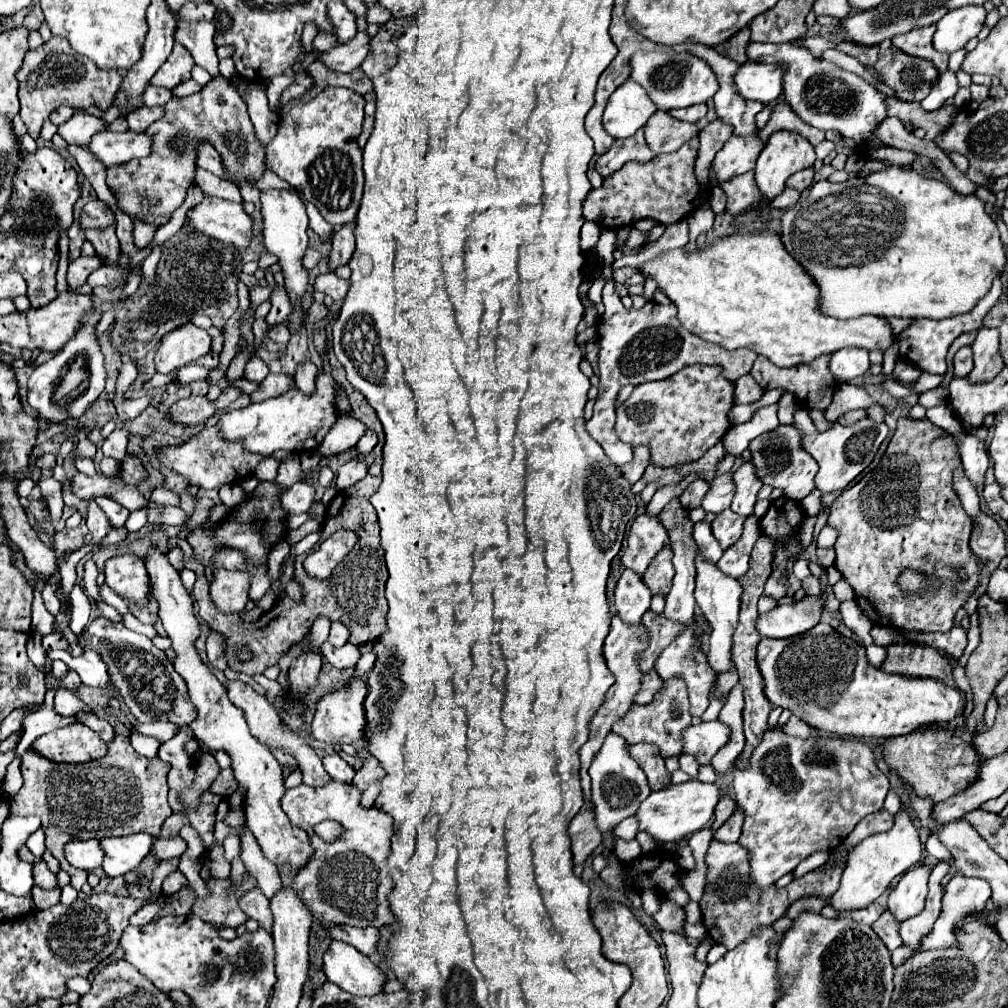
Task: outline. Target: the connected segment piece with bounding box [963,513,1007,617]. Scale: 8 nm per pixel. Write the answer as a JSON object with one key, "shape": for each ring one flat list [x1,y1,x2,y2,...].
{"shape":[[981,513,977,517,977,523,973,525,969,547,979,559,979,585,963,605,963,609,967,611,967,617,971,617,975,613,977,599,987,591,987,579,989,579,991,571,997,569,1001,559,1007,555,1005,533,991,515]]}

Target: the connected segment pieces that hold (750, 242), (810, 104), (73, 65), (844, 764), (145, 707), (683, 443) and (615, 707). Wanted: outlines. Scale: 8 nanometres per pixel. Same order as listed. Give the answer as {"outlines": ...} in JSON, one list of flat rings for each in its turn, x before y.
{"outlines":[[[773,231,737,233,723,239,715,239,711,245,695,251,673,249,659,255,655,261,639,267,645,277,655,277,657,285,675,303,677,317,683,327,703,337,709,343,719,343,725,349,749,347,765,355,777,367,795,367,811,363,821,355,831,355,843,347,859,347,867,351,887,351,897,335,893,333,887,319,865,315,857,319,835,319,821,313,819,287,813,277,797,263,783,247,781,237]],[[751,41,745,53,749,61,777,63,787,71,791,69,791,77,785,77,783,93,793,93,793,103,789,105,805,123,823,131,835,129,843,137,853,139,857,145,863,143,863,151,881,145,879,141,871,139,871,131,877,127,877,123,881,123,887,117,883,103,885,95,867,81,863,81,859,75,849,73,833,63,827,63,821,57,813,57,805,47,797,47,793,43,773,45,773,43]],[[53,37,51,41,43,43,39,49,29,49,23,57,23,65,17,71,19,81,19,101,21,101,21,119,29,127,29,135,33,139,39,139,41,127,45,119,61,105,79,109,79,107,91,107,97,105,101,109,109,109,115,101,115,93,123,81,119,71,101,71,95,67,91,59,85,59,73,47,69,41,61,37]],[[767,729,759,741,759,745,753,749,751,757,749,757,749,767,739,771,739,769,733,769,733,791,735,791,735,801,739,805,739,809,745,813,745,821,743,821,743,833,739,837,739,843,749,851,751,859,749,859,749,865,751,865,751,873,749,873,749,883,755,885,759,891,763,889,769,889,771,885,775,885,775,881,779,877,783,877,785,873,791,873,803,859,807,859,809,855,817,853,817,851,831,851,835,845,839,845,851,831,853,827,861,821,861,817,869,815,869,813,875,813,883,807,883,799,889,791,889,779,885,773,881,773,881,769,877,767,877,761,875,761,875,755,871,751,871,747,859,739,853,739,853,737,809,737,809,739,801,739,801,737,793,737,793,735,787,735,783,733,781,729]],[[97,617,79,635,79,645,83,651,97,651,101,655,113,687,121,693,125,705,139,723,169,721,181,725,191,723,197,717,197,707,193,707,193,701,189,699,185,679,181,679,173,663,149,637,129,631,121,621]],[[683,367,683,371,677,371,677,375,671,375,669,379,637,385,631,397,617,407,615,431,621,441,633,447,639,447,639,445,649,447,653,465,675,467,679,463,697,461,713,445,721,441,721,437,731,427,727,415,733,409,733,405,735,405,735,385,723,377,721,367]],[[613,615,613,621,611,621,611,631,605,639,605,647,603,647,603,655,605,655,605,661,607,661,607,667,609,671,615,675,615,683,609,687,607,695,605,695,605,703,599,707,597,715,593,717,591,721,591,735,589,735,589,741,581,747,579,755,581,755,581,785,583,785,583,795,585,795,585,807,591,807,589,805,589,787,591,787,591,781,589,781,589,775,587,775,587,769,589,769,589,763,593,761,593,755,601,749,605,737,609,735,611,731,611,725,621,719,633,705,635,705,635,695,641,687,641,669,639,669,639,661,643,657,643,651,649,647,649,631,645,629,643,623,635,623,635,625,629,625,625,623,623,619,619,619,619,615]]]}

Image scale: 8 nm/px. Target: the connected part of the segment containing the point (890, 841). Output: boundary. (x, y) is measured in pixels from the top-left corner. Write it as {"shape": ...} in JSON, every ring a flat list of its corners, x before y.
{"shape":[[901,807,899,813,895,813,893,827,883,833,883,835,873,835,871,839,865,839,865,843,855,845,855,849,849,853,847,867,841,877,841,885,837,893,833,895,833,907,839,911,849,911,849,909,861,909,873,903,887,887,889,883,909,871,921,857,921,841,919,833,913,827,905,807]]}

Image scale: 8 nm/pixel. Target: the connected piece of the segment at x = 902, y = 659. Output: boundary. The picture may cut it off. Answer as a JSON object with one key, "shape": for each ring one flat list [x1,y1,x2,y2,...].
{"shape":[[889,643,885,645,885,651,887,657,881,663,881,671,917,677,937,677,947,685,955,685,951,679,949,661,929,645]]}

